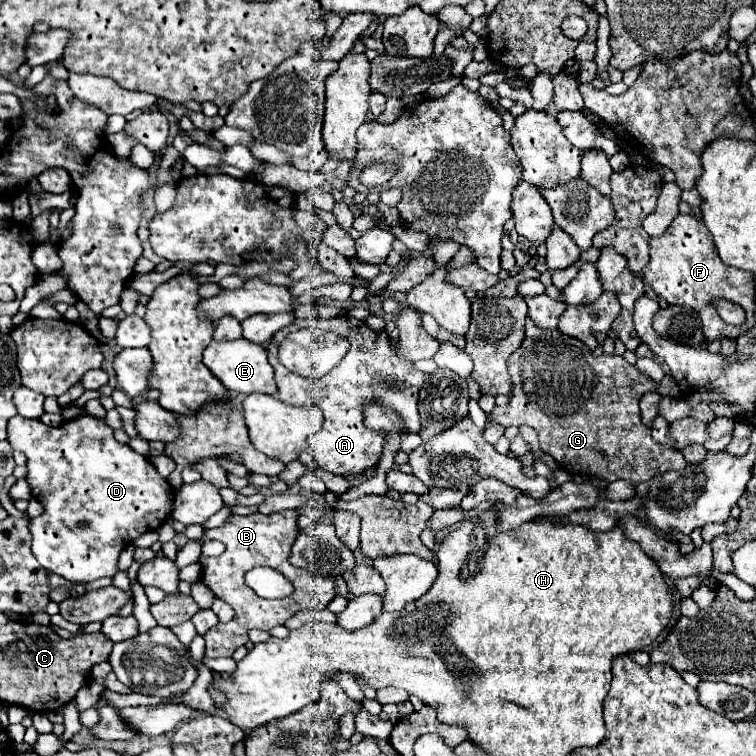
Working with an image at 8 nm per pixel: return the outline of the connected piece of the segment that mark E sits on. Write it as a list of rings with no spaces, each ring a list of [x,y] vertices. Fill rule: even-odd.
[[[244,338],[232,340],[232,342],[212,342],[204,350],[204,360],[202,360],[208,370],[232,392],[240,396],[248,396],[252,392],[260,394],[276,394],[276,382],[274,382],[274,370],[268,364],[268,354],[260,344],[248,342]]]

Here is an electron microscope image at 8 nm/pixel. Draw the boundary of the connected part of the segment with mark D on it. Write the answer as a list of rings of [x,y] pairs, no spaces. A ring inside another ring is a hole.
[[[82,414],[76,420],[68,420],[52,428],[40,420],[14,416],[8,420],[8,442],[14,450],[26,454],[26,480],[32,488],[32,496],[44,506],[44,514],[30,520],[30,534],[32,552],[40,566],[48,572],[70,582],[92,582],[104,576],[112,578],[118,572],[120,552],[140,534],[158,530],[166,522],[166,510],[172,508],[166,500],[166,482],[158,476],[148,458],[136,454],[128,444],[120,444],[104,420]],[[78,522],[88,522],[88,526],[80,528]]]

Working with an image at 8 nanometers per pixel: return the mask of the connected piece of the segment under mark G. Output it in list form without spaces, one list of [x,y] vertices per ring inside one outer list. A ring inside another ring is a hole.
[[[530,318],[526,320],[526,338],[522,346],[510,356],[508,360],[508,372],[514,382],[512,400],[508,406],[494,408],[488,416],[490,422],[502,424],[502,426],[532,426],[540,440],[540,450],[544,454],[550,454],[562,470],[586,478],[606,478],[608,482],[626,480],[634,488],[642,482],[652,480],[656,474],[668,472],[668,470],[682,470],[686,466],[686,460],[682,452],[662,446],[652,440],[650,428],[642,424],[640,420],[640,398],[658,388],[660,392],[664,386],[658,386],[642,374],[636,366],[628,364],[622,356],[608,356],[602,354],[600,358],[594,358],[590,348],[584,346],[576,338],[568,338],[560,334],[558,330],[542,330],[536,328]]]

